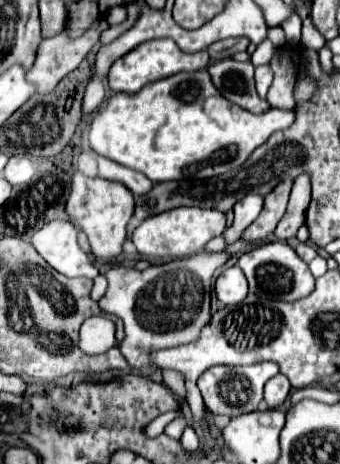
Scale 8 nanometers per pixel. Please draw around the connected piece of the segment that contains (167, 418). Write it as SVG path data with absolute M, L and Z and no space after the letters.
M180 409L161 414L147 425L147 427L145 428L146 436L149 438L157 437L158 435L163 433L165 426L167 426L169 422L183 416L184 414Z

